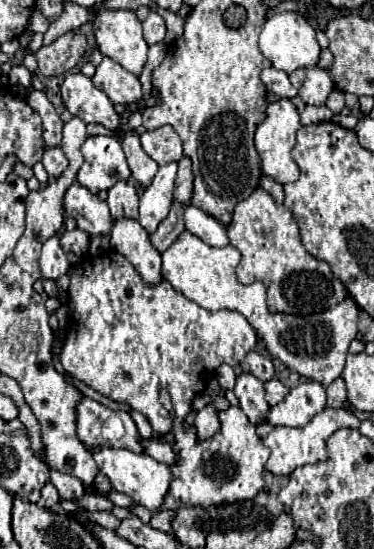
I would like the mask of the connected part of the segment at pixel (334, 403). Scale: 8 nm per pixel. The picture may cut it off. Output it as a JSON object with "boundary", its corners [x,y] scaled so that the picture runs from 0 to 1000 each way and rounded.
{"boundary":[[[914,687],[893,690],[888,701],[872,709],[872,716],[877,716],[877,738],[888,745],[920,741],[920,734],[925,734],[925,698],[920,698]]]}

